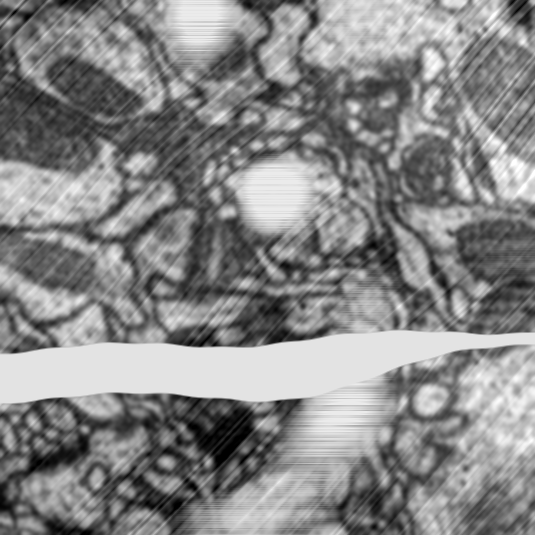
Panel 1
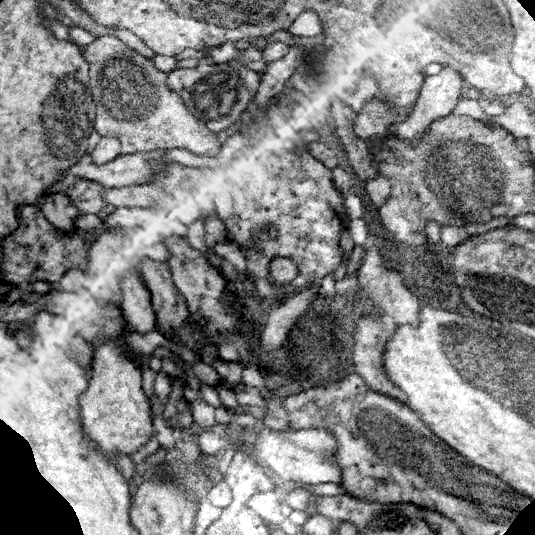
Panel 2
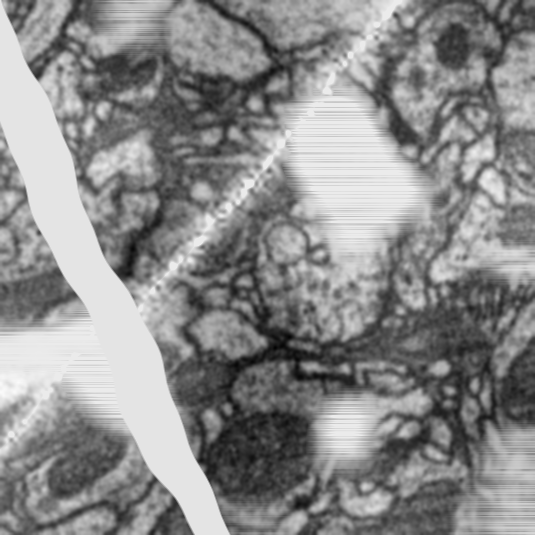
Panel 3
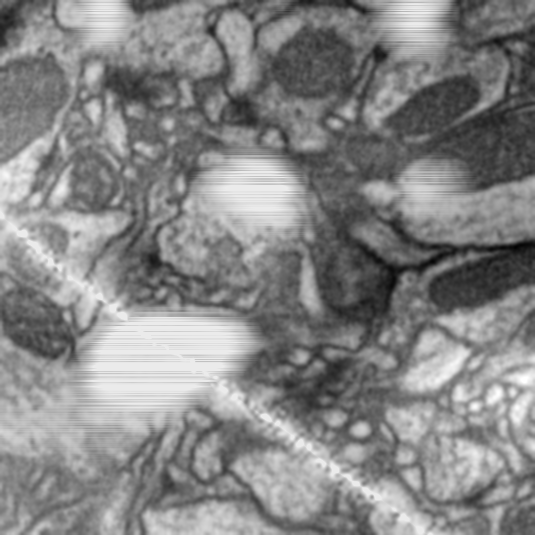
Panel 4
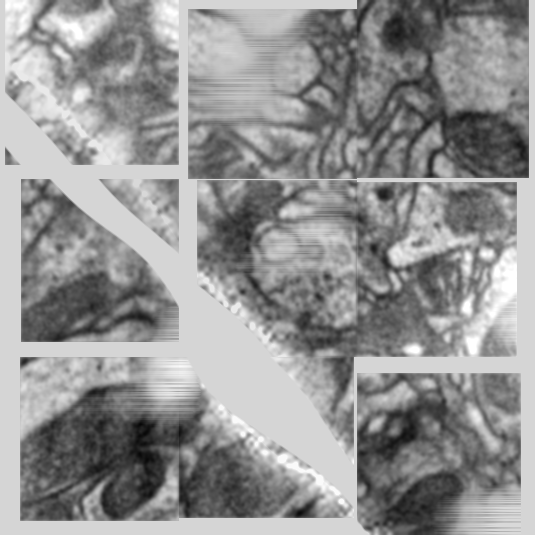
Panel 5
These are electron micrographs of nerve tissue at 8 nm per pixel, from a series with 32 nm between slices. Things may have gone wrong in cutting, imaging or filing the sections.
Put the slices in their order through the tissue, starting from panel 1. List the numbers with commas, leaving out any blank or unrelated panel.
1, 4, 2, 5, 3

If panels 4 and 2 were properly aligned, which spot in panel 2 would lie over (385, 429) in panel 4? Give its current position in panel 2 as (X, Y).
(225, 462)

